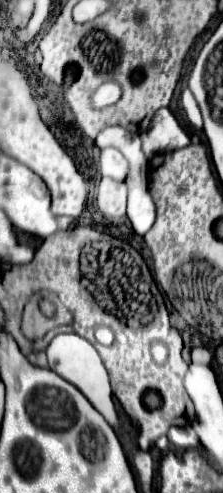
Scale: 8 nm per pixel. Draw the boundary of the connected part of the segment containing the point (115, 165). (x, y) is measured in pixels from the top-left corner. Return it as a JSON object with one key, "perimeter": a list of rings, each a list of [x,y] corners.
{"perimeter":[[[109,147],[109,149],[101,151],[99,169],[101,169],[103,175],[107,175],[107,177],[111,177],[115,181],[125,181],[127,171],[129,171],[129,163],[117,149]]]}

